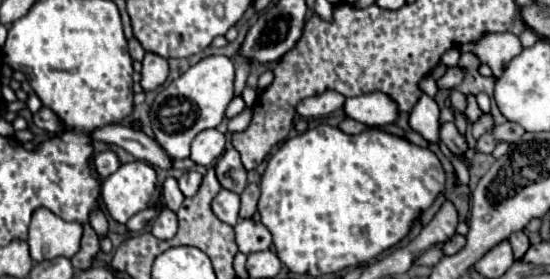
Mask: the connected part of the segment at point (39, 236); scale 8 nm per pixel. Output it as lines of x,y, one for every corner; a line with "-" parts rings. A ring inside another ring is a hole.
45,207
35,209
29,225
29,247
35,261
51,257
73,257
79,251
83,225
77,221
63,221

